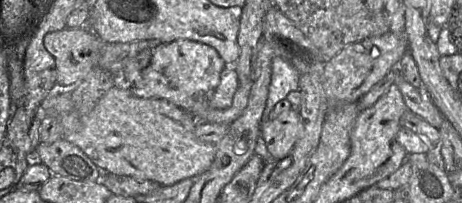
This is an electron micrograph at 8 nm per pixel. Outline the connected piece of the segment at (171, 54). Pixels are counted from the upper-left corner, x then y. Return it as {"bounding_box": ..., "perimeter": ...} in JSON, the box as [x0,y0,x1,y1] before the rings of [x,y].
{"bounding_box":[129,40,226,112],"perimeter":[[[193,40],[161,42],[153,48],[151,59],[129,90],[141,98],[159,98],[190,112],[196,98],[204,98],[220,83],[226,63],[211,46]]]}

